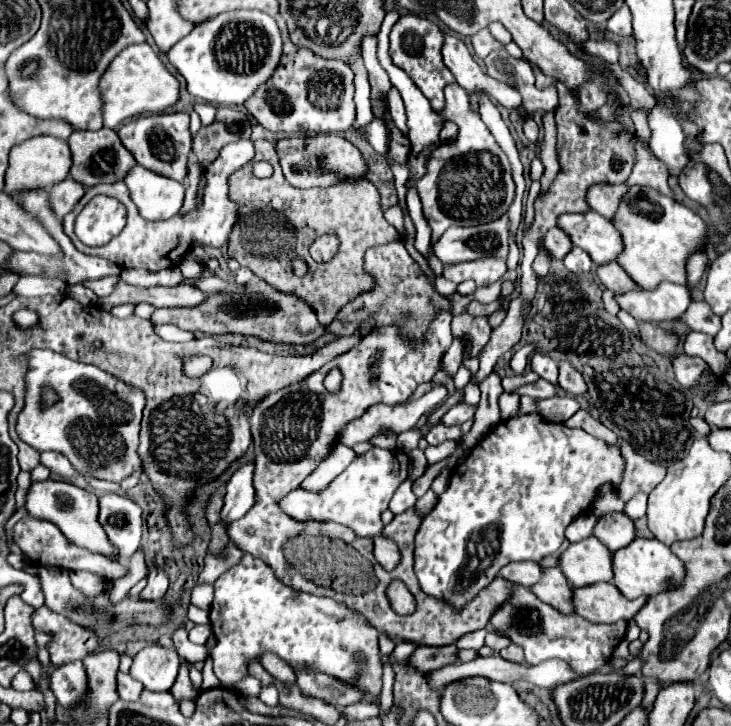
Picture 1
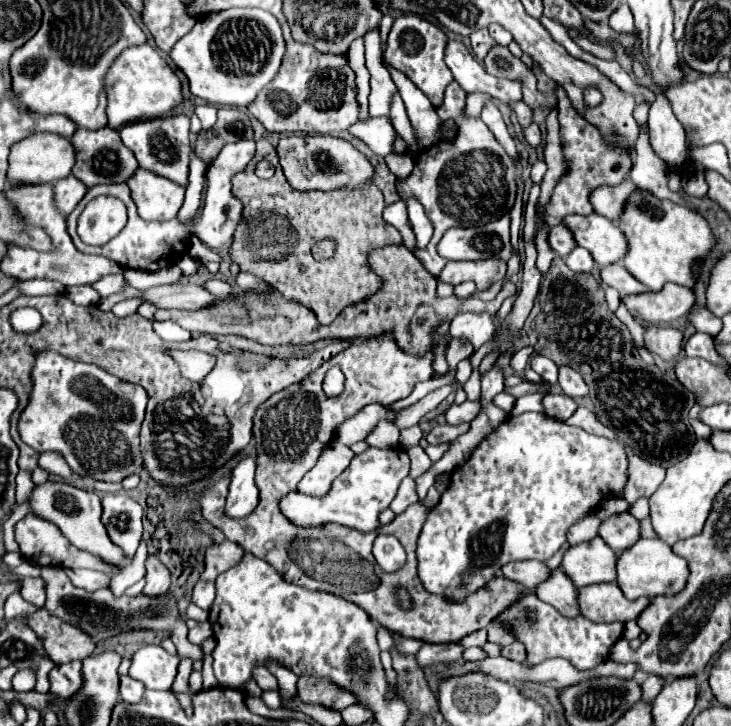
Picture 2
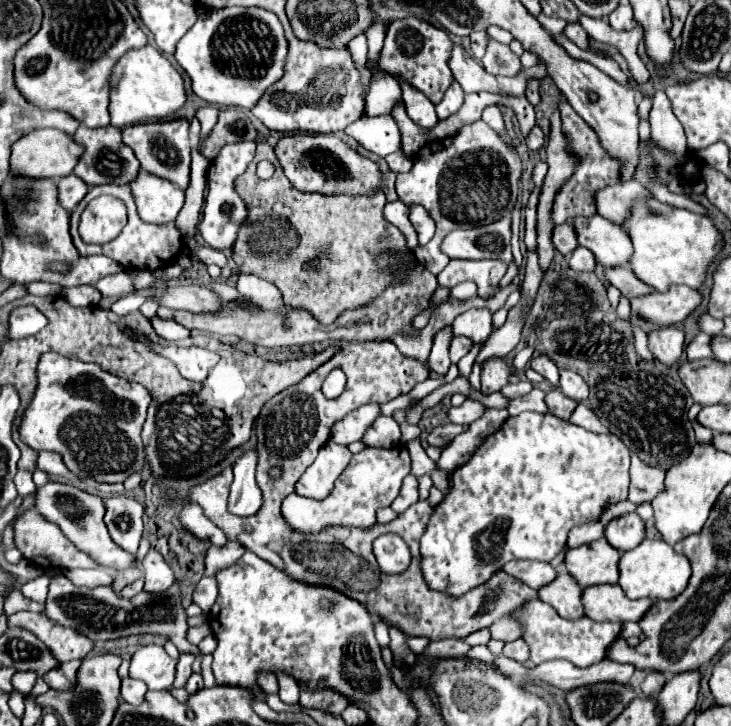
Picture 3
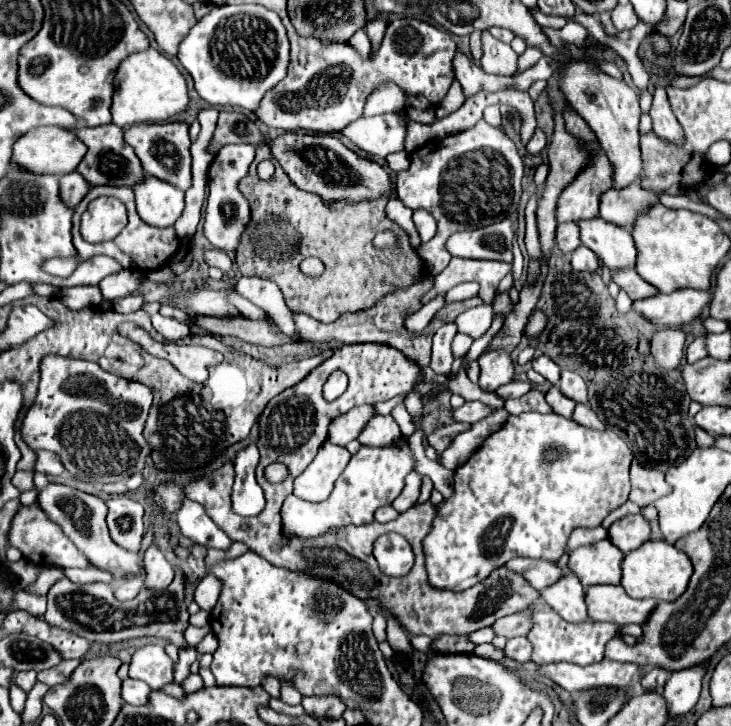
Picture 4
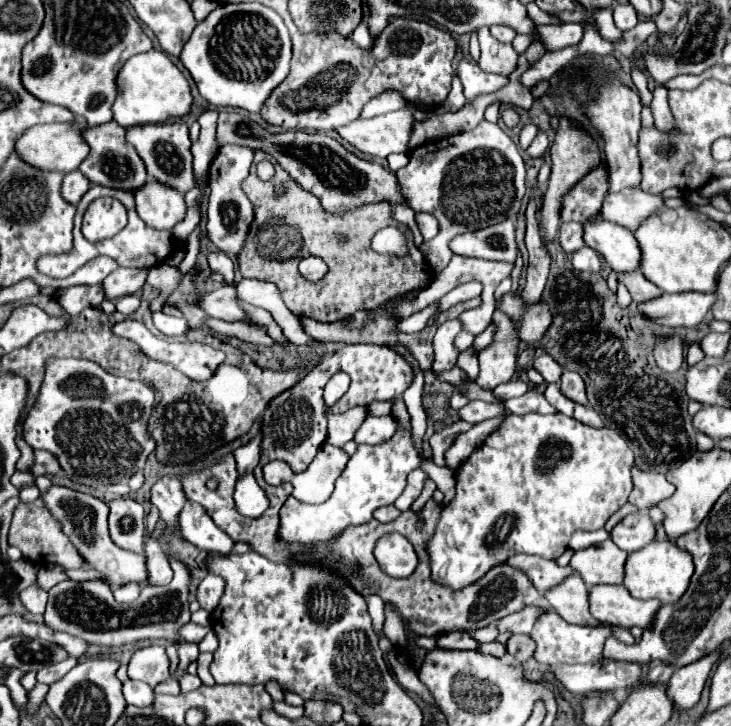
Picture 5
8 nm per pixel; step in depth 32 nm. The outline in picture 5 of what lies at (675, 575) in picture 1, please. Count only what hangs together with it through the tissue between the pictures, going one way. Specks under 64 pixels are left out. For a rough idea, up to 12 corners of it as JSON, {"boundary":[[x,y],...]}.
{"boundary":[[654,540],[628,556],[634,598],[676,604],[694,562],[674,542]]}

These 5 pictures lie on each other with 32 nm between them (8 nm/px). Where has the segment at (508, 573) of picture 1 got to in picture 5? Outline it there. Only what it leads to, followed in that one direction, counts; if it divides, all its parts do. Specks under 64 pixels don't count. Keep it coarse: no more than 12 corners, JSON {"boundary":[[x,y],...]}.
{"boundary":[[514,554],[508,564],[526,572],[540,592],[574,574],[570,566],[532,554]]}

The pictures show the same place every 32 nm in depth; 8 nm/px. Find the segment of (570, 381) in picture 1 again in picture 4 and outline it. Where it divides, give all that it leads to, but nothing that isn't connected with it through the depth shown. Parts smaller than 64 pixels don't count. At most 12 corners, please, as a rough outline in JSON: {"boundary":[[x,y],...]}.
{"boundary":[[562,370],[560,390],[588,404],[586,384],[576,372]]}

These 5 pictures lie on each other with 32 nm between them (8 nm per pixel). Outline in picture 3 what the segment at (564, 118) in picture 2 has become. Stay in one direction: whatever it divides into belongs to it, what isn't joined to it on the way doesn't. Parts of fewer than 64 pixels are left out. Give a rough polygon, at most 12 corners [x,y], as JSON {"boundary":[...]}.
{"boundary":[[560,96],[564,134],[580,168],[556,194],[554,224],[596,214],[616,184],[616,160]]}

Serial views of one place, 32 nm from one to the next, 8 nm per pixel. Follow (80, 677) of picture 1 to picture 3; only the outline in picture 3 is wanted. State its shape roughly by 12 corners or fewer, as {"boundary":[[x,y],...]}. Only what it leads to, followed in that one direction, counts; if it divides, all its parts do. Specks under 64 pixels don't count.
{"boundary":[[80,660],[62,662],[42,676],[52,690],[68,690],[76,682]]}

